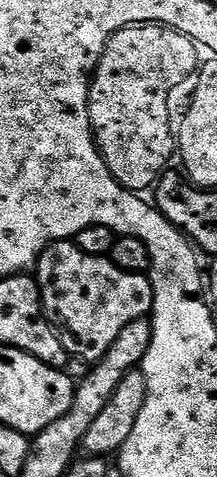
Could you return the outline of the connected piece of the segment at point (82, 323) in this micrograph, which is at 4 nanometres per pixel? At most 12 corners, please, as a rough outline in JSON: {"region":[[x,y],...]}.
{"region":[[54,241],[37,262],[43,316],[94,363],[153,307],[147,273]]}

